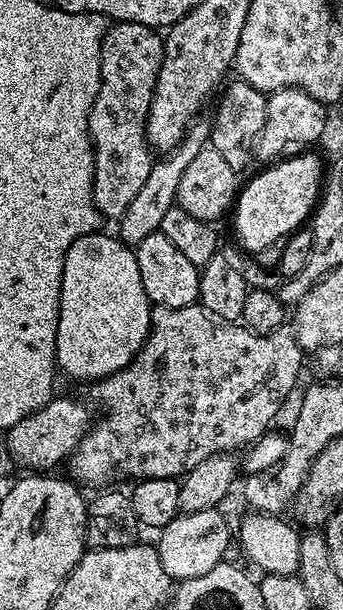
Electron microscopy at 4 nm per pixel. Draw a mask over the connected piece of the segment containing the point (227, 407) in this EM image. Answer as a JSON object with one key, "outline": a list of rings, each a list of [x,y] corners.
{"outline":[[[197,304],[195,306],[187,306],[186,308],[166,308],[158,306],[152,312],[152,327],[148,330],[148,339],[142,344],[142,348],[137,352],[136,357],[126,368],[122,368],[117,374],[110,375],[109,378],[99,379],[98,385],[95,387],[96,398],[100,401],[100,406],[106,413],[100,419],[95,419],[94,425],[89,429],[88,435],[77,444],[75,450],[72,451],[67,459],[66,466],[72,469],[71,477],[77,483],[84,482],[108,482],[111,478],[116,478],[119,474],[125,474],[131,480],[139,480],[142,478],[175,478],[188,473],[198,464],[202,464],[202,460],[206,460],[215,454],[226,454],[235,451],[235,446],[239,448],[247,448],[252,443],[259,440],[264,434],[268,433],[272,421],[276,418],[276,413],[280,410],[280,405],[284,402],[284,397],[291,392],[296,386],[296,377],[300,374],[300,365],[306,358],[305,351],[296,339],[293,333],[293,327],[285,324],[279,326],[274,332],[269,334],[255,335],[251,340],[252,350],[212,350],[212,325],[214,319],[203,306]]]}

